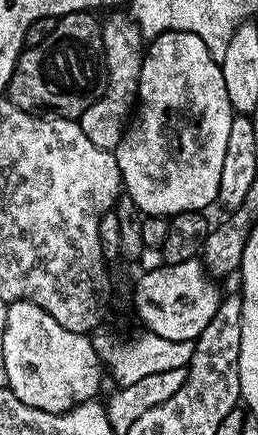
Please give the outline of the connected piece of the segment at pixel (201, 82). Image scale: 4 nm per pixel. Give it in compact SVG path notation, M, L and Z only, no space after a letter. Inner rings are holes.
M164 32L153 38L145 52L146 59L140 68L136 117L114 151L125 193L146 216L205 211L205 206L214 206L218 201L220 172L236 115L234 105L228 100L228 88L224 88L222 63L214 59L208 44L204 44L196 32Z

